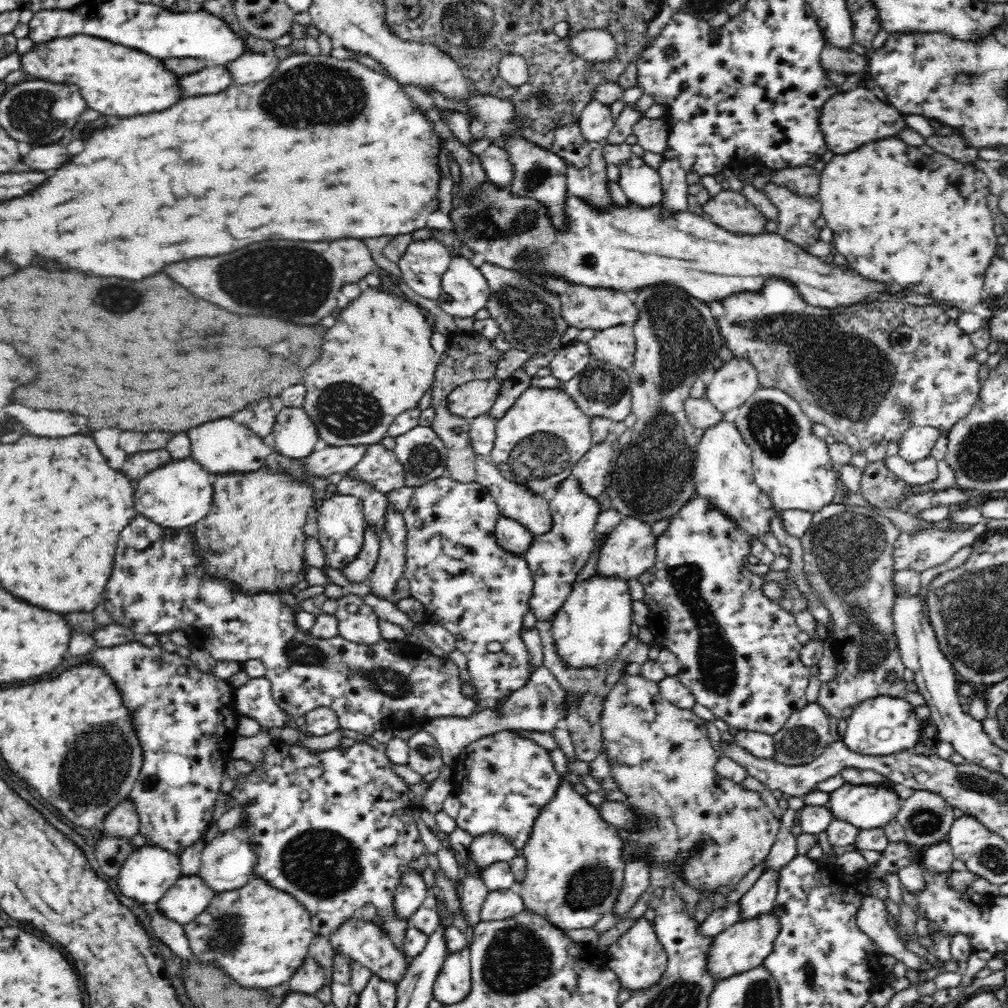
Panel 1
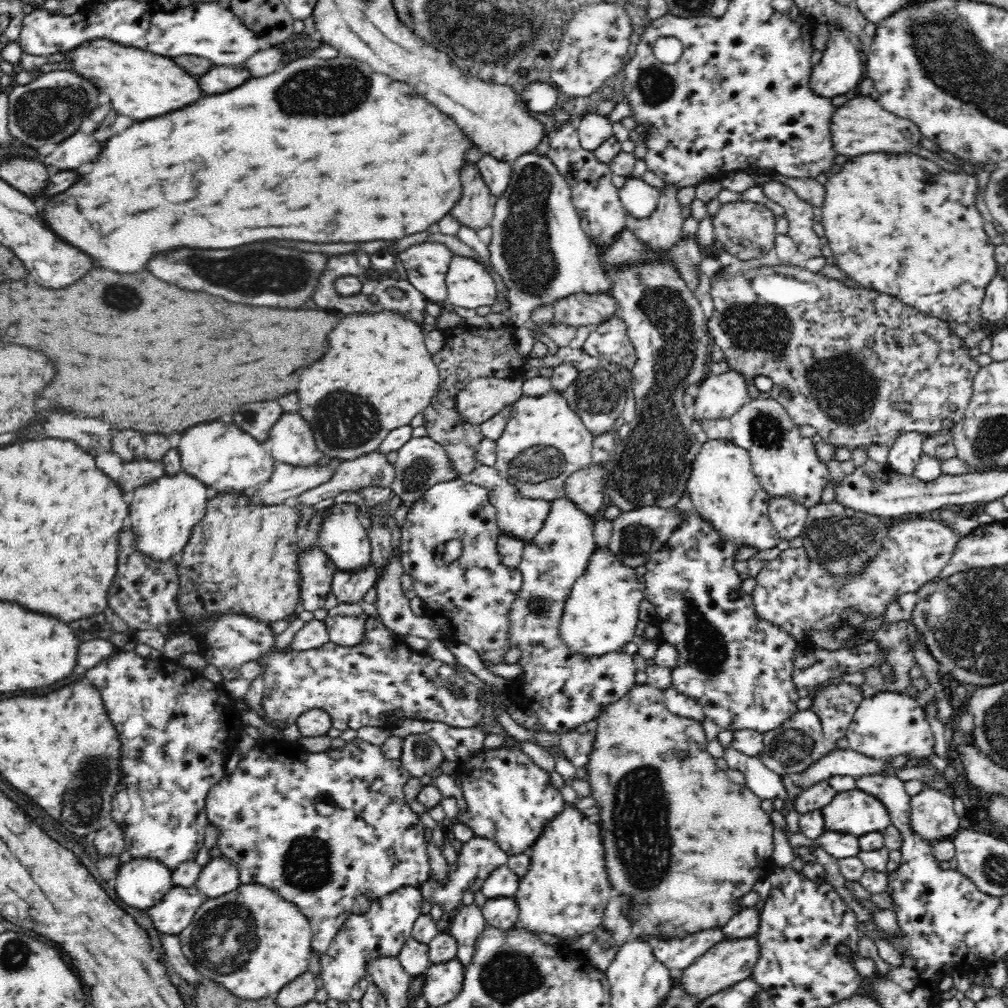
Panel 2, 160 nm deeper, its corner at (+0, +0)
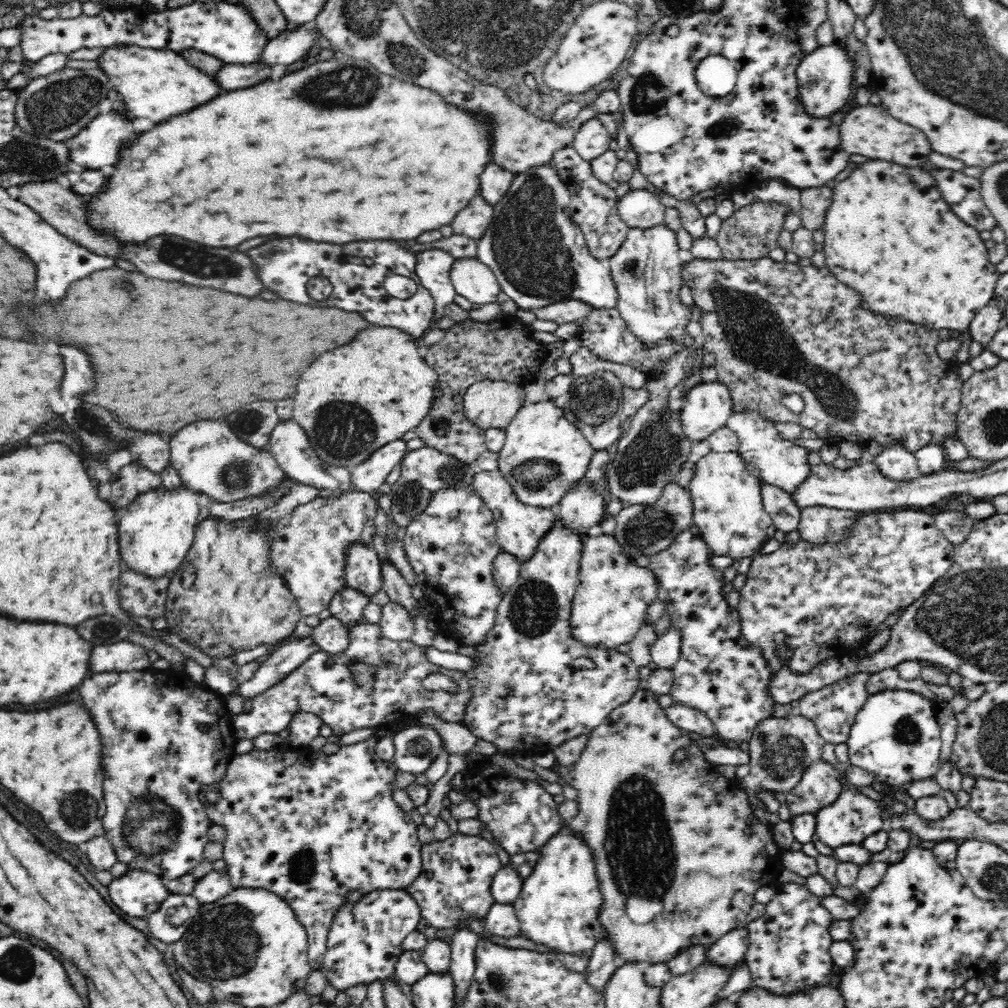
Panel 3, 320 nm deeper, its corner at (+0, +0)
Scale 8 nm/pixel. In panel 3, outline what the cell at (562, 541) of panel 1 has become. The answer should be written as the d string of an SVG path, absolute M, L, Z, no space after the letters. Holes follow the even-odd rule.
M556 523L544 536L540 539L540 544L536 549L535 555L530 560L521 564L518 580L514 586L511 586L500 600L496 610L496 619L494 627L488 632L484 643L474 646L476 649L476 656L472 658L474 666L471 670L464 672L467 682L471 687L472 696L466 702L466 710L462 716L462 725L472 731L480 740L492 743L500 754L513 755L519 753L520 755L531 755L535 746L551 746L556 747L564 744L571 738L588 735L591 730L594 730L615 708L621 704L626 704L632 696L639 690L640 674L639 666L632 663L632 660L627 654L620 654L615 649L593 648L580 640L576 639L572 632L572 625L570 625L571 607L575 592L579 586L579 566L580 554L582 554L582 544L584 537L572 531L568 531L562 523Z

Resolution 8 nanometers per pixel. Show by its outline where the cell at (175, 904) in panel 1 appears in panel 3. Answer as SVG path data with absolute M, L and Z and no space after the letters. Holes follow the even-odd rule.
M168 895L159 909L146 918L152 936L166 944L180 940L188 928L188 921L196 916L200 905L194 895Z

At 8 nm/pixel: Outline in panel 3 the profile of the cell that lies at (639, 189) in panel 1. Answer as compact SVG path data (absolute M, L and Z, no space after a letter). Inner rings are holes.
M646 190L630 191L617 204L620 218L630 227L647 229L663 224L666 208Z

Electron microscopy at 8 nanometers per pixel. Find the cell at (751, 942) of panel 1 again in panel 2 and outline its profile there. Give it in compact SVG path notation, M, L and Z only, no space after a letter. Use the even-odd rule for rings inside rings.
M754 936L720 941L710 948L706 954L697 958L694 964L677 973L677 982L684 989L684 993L688 993L690 999L694 999L696 1003L701 1004L703 1000L717 992L723 991L741 980L748 979L756 960L758 960L758 954L760 954L760 947L758 947Z

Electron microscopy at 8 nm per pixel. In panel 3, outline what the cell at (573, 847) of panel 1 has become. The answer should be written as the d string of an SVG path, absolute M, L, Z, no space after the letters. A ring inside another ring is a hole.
M568 827L539 848L540 860L532 874L525 878L520 896L513 907L520 923L521 935L549 949L548 952L590 956L592 949L604 938L598 921L602 896L598 890L596 869L590 847L574 837Z

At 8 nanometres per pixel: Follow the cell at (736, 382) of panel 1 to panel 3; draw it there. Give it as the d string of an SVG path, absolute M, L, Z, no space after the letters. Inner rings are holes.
M716 381L698 383L686 393L679 412L684 438L694 443L707 440L715 430L726 426L727 420L732 414L732 397L730 397L730 391L724 383Z

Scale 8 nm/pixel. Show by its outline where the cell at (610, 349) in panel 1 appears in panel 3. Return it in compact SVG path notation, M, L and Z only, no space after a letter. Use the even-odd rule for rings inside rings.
M592 307L586 320L582 320L580 323L578 338L582 346L589 348L590 352L600 357L600 359L609 363L628 365L645 374L652 372L656 365L677 355L685 347L685 344L680 344L677 340L672 340L671 338L658 340L656 346L646 346L644 341L640 340L627 327L617 308L600 310Z

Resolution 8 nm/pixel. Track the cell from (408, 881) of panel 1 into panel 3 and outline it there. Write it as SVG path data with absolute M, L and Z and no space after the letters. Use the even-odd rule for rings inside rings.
M376 890L356 902L344 902L332 918L320 970L339 991L394 976L402 942L420 922L418 903L402 890Z

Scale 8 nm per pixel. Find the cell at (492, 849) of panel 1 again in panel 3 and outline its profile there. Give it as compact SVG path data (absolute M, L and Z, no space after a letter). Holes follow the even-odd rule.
M456 831L444 840L432 840L428 844L422 843L420 850L421 868L420 876L412 881L405 890L420 907L420 918L426 920L428 927L437 930L446 930L446 928L463 928L462 923L470 919L479 920L484 924L485 916L490 907L496 903L492 897L492 881L496 872L502 867L502 862L496 853L496 848L481 835L462 834Z

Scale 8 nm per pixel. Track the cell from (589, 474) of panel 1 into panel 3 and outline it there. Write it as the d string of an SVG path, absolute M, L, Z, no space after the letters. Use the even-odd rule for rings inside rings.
M580 479L563 496L559 502L559 522L572 533L586 537L588 530L595 524L600 524L607 515L606 500L596 489L588 485L586 479Z

